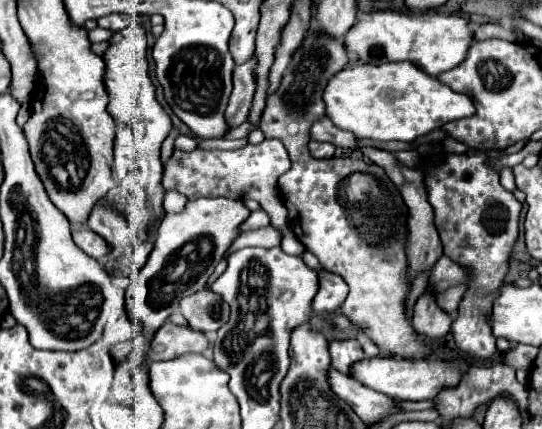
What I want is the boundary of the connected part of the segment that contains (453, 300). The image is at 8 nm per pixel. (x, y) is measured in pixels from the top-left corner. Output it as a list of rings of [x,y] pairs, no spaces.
[[[467,284],[451,286],[451,288],[447,288],[445,292],[441,292],[441,294],[437,296],[437,302],[439,302],[439,306],[441,306],[445,312],[453,314],[453,312],[459,308],[459,300],[463,300],[463,292],[467,292]]]

